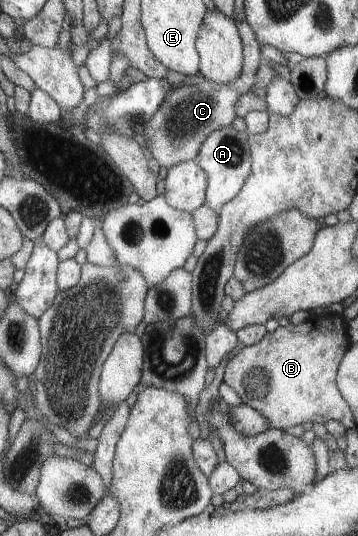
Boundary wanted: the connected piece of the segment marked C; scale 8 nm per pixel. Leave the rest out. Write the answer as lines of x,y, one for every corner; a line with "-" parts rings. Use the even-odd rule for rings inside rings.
235,19
234,22
238,26
242,40
242,73
239,74
239,77
228,84
218,84
199,77
199,80
191,85
173,87
157,106
153,116
147,118
145,126
141,128
143,130
141,134
145,138
144,149
146,149
147,156
155,159
159,166
165,169
178,165
179,162
196,159
202,143
215,130
223,126
231,126
231,122
237,116
235,102
254,85
255,74
263,60
260,46
245,19

